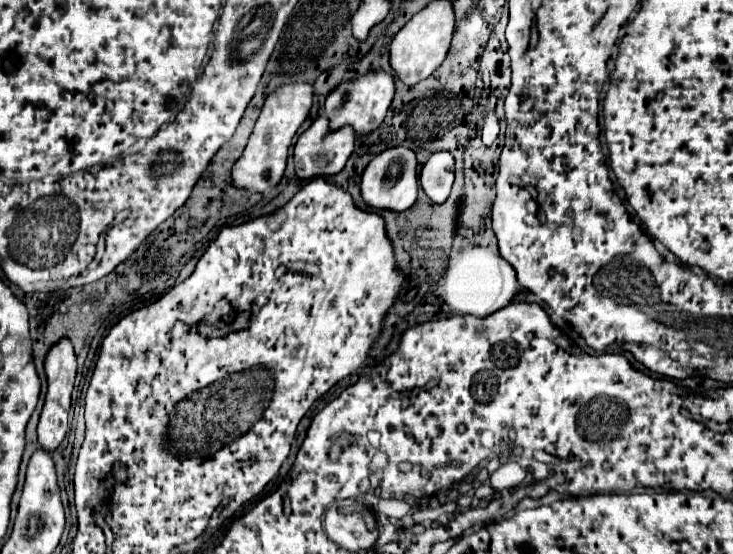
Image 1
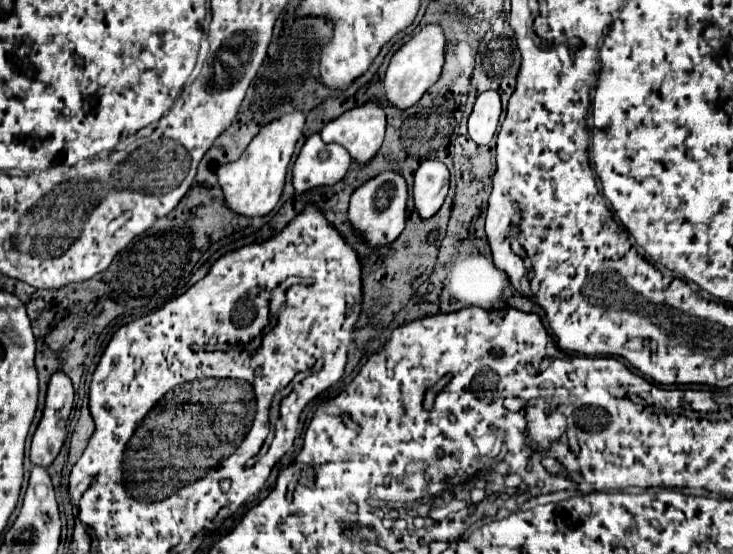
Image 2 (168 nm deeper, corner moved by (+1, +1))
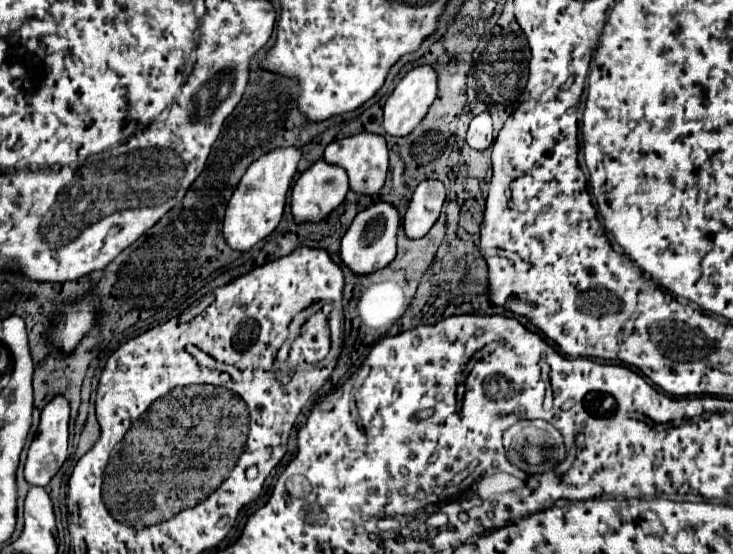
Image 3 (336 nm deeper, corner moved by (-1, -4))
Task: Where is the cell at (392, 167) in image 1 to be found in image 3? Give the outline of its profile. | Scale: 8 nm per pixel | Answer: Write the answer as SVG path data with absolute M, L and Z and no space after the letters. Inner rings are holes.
M384 201L372 203L370 207L362 209L354 217L352 225L348 227L346 235L342 237L342 249L340 249L342 261L358 275L366 275L366 273L386 267L396 257L398 229L400 229L400 215L398 215L396 205L384 203Z

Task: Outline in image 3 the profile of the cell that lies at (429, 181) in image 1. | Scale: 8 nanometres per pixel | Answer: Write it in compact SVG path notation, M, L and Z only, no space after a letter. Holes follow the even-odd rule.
M424 179L416 187L404 215L404 231L410 239L424 237L436 223L446 199L446 187L440 179Z

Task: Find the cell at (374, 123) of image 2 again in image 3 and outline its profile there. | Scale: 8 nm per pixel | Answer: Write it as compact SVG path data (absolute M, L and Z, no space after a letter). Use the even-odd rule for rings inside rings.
M356 133L352 137L332 141L324 151L324 159L328 163L336 163L346 169L350 177L350 189L356 193L374 195L384 185L388 171L388 147L386 147L386 139L378 133Z

